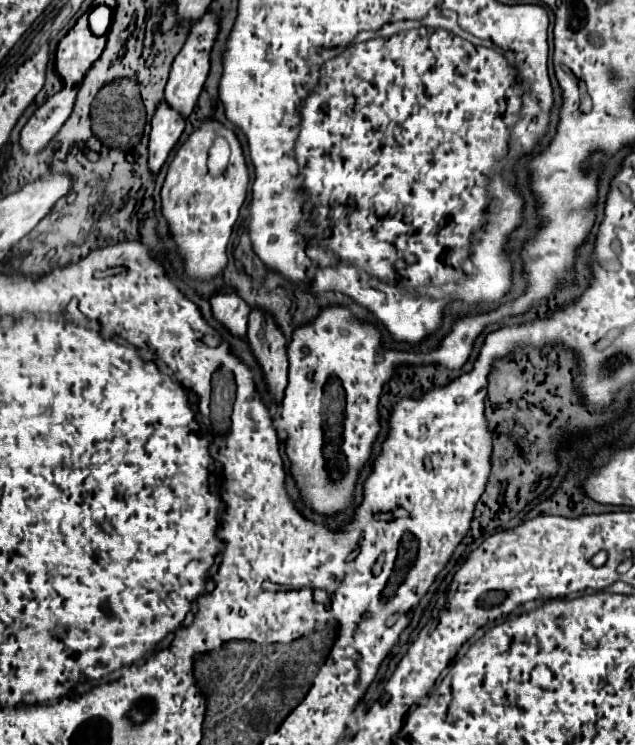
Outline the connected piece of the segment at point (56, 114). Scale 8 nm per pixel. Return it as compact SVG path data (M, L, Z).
M66 86L52 98L48 98L26 122L22 128L22 148L26 152L38 152L42 150L60 130L60 126L68 120L72 114L74 102L76 102L78 86Z

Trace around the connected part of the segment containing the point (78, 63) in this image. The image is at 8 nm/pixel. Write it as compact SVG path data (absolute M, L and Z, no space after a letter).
M88 12L78 18L74 28L62 38L56 54L56 70L66 84L82 82L86 70L98 60L106 36L94 36L88 26Z

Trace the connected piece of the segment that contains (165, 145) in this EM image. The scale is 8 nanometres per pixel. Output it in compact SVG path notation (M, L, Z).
M166 100L156 106L152 116L152 132L150 132L150 158L148 166L152 172L158 172L160 166L166 162L170 150L178 142L180 134L184 132L184 116L172 110Z

